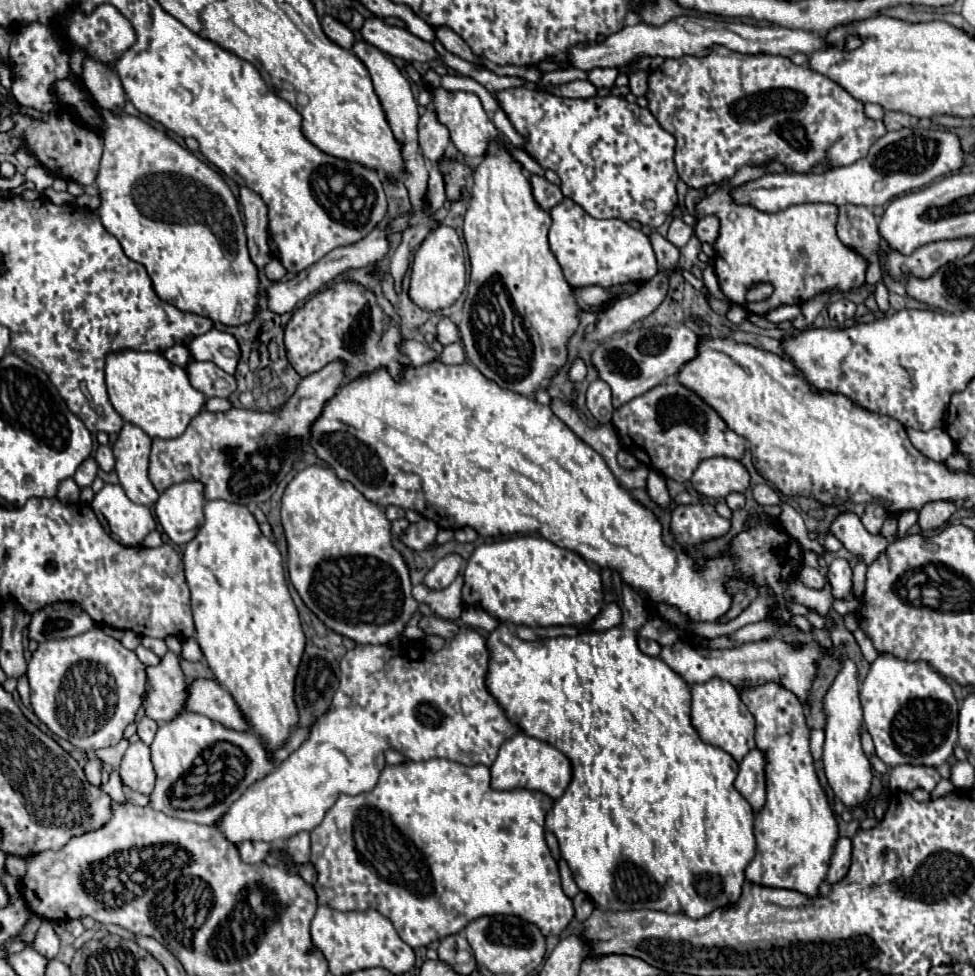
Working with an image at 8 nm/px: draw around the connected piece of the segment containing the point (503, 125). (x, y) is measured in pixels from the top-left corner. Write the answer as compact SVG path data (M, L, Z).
M497 109L497 111L493 113L493 123L495 123L495 127L497 127L515 147L521 147L521 149L523 149L523 137L513 129L513 125L509 123L509 119L507 119L507 115L505 115L503 109Z

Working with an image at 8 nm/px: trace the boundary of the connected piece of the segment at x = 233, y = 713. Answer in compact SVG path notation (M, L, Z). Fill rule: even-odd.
M201 677L193 679L187 685L185 709L207 715L207 717L223 723L225 727L231 727L237 731L249 729L237 703L233 701L231 693L225 687L221 687L215 679L201 679Z

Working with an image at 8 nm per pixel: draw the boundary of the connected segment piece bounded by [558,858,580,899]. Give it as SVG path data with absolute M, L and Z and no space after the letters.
M560 859L559 863L559 873L561 877L562 882L562 888L564 893L571 899L575 897L575 895L580 891L577 887L577 884L575 883L571 871L564 859Z

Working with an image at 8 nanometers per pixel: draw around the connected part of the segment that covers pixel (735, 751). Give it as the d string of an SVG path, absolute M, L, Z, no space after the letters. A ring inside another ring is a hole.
M715 677L703 685L691 687L693 705L691 705L691 723L697 729L699 737L705 743L721 747L735 761L741 761L755 747L755 719L739 697L739 691L731 683Z

